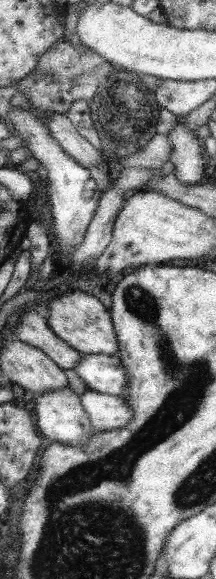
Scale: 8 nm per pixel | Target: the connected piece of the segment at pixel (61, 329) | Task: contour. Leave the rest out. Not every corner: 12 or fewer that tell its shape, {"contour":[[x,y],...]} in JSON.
{"contour":[[93,295],[47,303],[47,325],[82,354],[118,353],[113,321]]}

